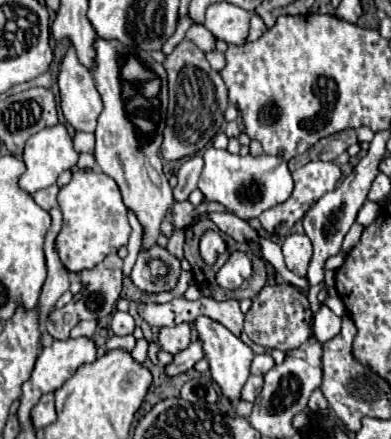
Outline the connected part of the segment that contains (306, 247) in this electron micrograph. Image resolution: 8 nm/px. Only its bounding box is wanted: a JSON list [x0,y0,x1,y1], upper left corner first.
[283,234,311,276]

